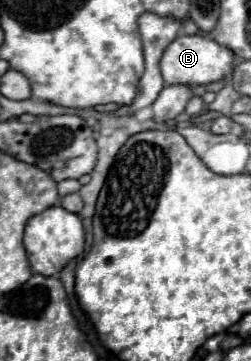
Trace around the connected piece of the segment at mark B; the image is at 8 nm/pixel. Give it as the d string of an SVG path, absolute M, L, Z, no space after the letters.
M181 34L175 38L161 58L161 74L165 84L209 84L217 82L233 72L233 52L225 46L219 46L207 36L187 36Z

